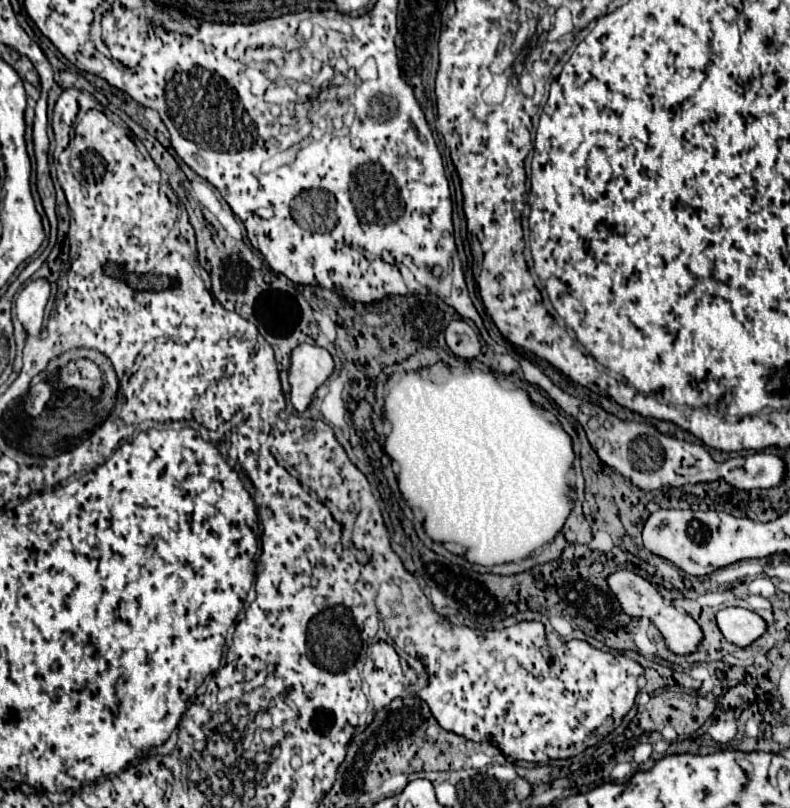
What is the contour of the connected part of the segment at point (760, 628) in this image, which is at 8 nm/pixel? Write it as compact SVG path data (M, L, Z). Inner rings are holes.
M724 608L716 614L718 628L724 638L734 646L750 646L766 632L766 622L752 610L746 608Z

